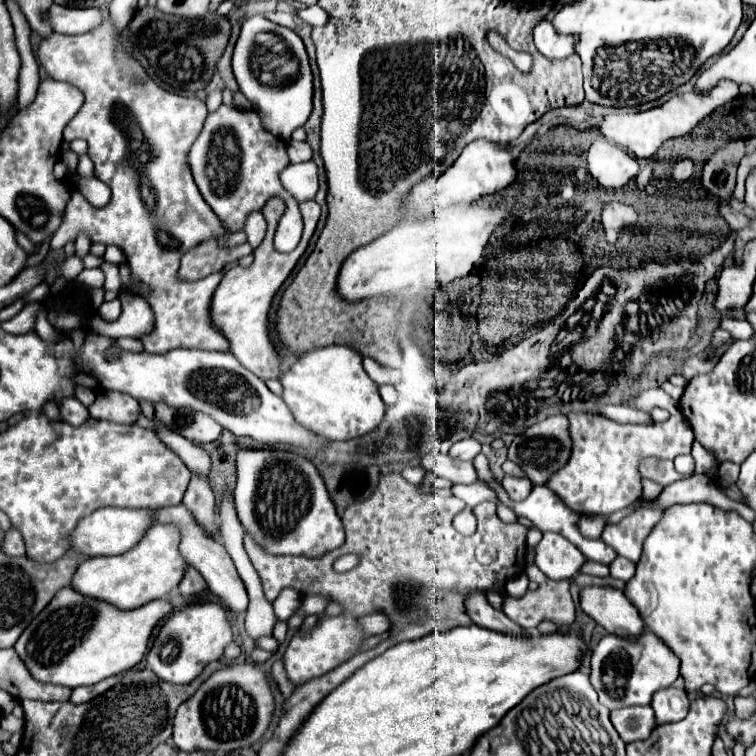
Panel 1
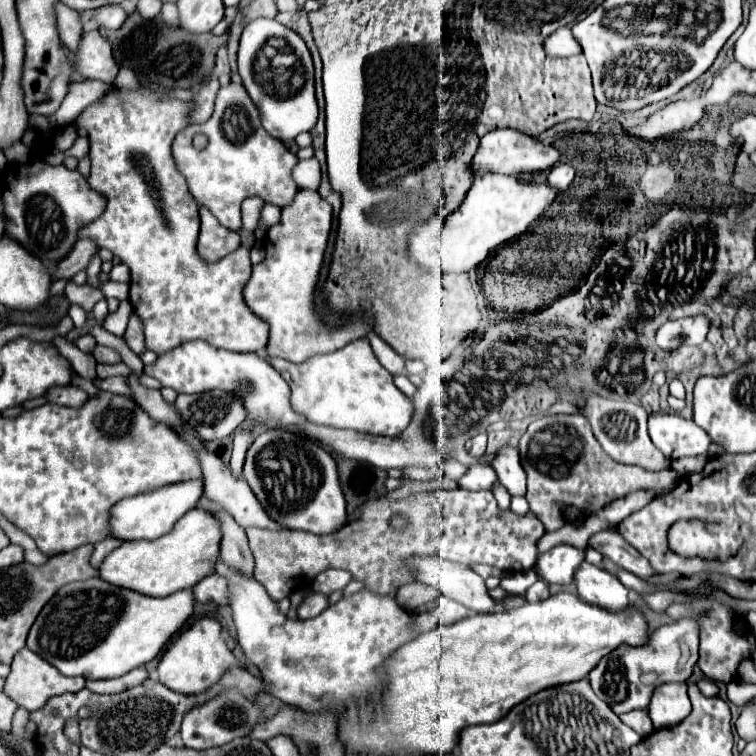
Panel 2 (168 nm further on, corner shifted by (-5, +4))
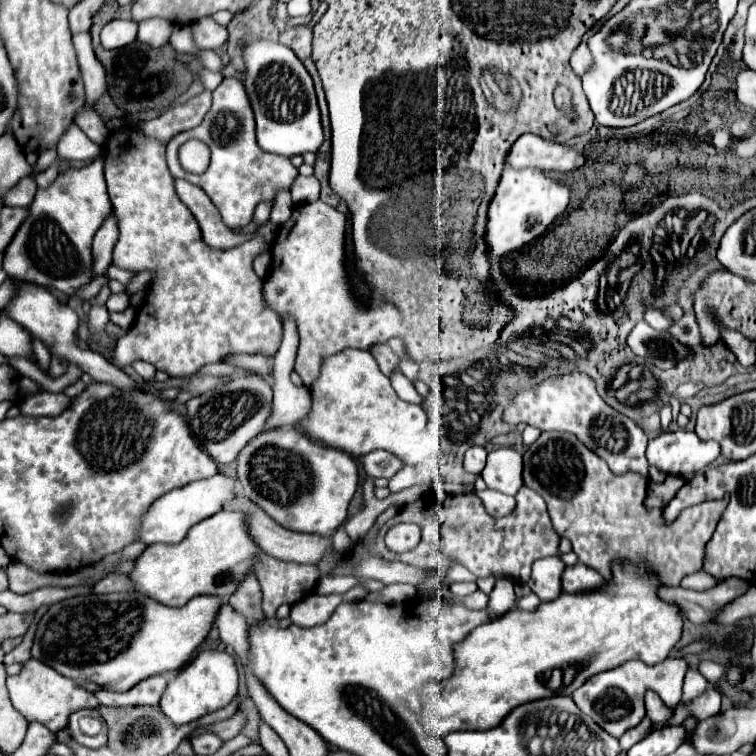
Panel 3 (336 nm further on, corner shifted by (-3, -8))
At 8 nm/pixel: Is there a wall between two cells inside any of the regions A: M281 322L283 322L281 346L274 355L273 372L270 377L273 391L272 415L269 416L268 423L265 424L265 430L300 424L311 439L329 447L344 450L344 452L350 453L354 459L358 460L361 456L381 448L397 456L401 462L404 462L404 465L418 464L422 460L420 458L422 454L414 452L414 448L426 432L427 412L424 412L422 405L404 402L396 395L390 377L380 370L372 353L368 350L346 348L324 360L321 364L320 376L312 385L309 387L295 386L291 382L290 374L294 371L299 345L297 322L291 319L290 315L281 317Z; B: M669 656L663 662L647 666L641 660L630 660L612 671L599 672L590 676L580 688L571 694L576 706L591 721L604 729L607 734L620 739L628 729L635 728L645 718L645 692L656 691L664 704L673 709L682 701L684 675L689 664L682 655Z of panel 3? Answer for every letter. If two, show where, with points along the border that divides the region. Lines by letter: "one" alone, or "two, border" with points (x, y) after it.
A: two, border (309, 387), (311, 407), (300, 423)
B: one

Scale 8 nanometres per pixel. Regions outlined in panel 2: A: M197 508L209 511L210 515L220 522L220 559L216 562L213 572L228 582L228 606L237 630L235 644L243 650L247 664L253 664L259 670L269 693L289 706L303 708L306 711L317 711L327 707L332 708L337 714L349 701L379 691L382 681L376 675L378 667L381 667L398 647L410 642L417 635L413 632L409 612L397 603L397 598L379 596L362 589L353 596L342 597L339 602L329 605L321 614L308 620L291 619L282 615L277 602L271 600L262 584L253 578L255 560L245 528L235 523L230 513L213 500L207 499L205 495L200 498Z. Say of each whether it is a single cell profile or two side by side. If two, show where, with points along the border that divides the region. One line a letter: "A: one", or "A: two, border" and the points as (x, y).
A: two, border (220, 560), (243, 574), (252, 575)

